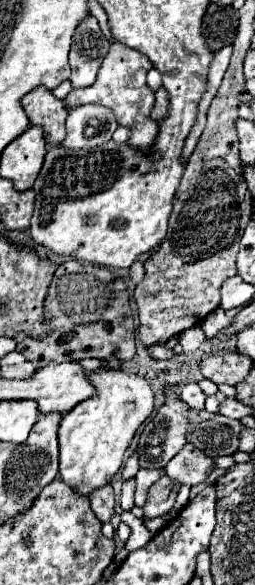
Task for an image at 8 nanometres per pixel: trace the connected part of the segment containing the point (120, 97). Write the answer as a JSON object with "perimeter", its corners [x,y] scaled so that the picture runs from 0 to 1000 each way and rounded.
{"perimeter":[[[447,72],[431,79],[424,96],[400,106],[400,116],[384,123],[384,137],[345,150],[282,154],[251,174],[267,185],[298,185],[314,178],[431,181],[463,202],[463,212],[502,215],[518,222],[502,246],[573,260],[573,256],[588,256],[588,246],[604,243],[604,236],[620,229],[620,209],[604,209],[588,202],[588,188],[604,181],[604,157],[573,144],[573,126],[588,116],[596,116],[596,106],[565,92],[486,79],[471,72]]]}

